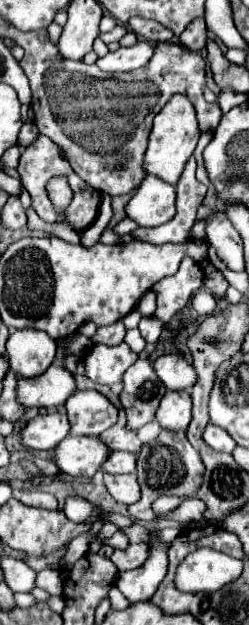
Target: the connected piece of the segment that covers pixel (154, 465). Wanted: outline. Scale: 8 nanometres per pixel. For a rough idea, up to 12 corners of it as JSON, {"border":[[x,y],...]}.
{"border":[[163,428],[137,456],[141,500],[129,506],[153,522],[163,494],[193,496],[203,460],[185,432]]}

